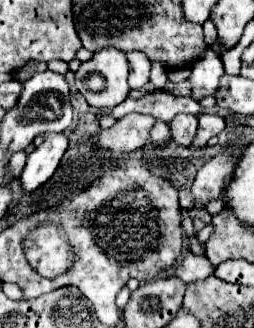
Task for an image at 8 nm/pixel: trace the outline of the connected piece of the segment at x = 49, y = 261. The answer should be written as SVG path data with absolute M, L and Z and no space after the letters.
M43 224L29 232L23 246L29 264L45 278L55 278L71 266L73 252L69 252L65 236L55 224Z

